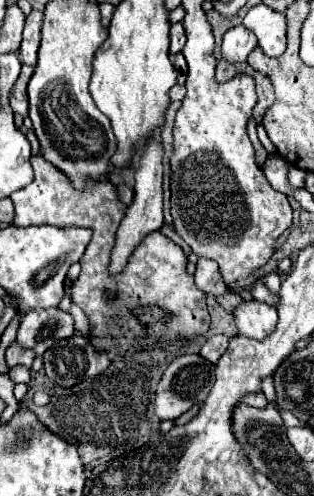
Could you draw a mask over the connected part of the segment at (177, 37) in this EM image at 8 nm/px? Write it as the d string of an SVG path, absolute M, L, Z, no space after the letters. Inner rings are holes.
M175 23L171 27L171 47L169 47L169 51L175 55L175 53L179 53L185 47L185 43L187 43L185 27L183 27L183 23Z

